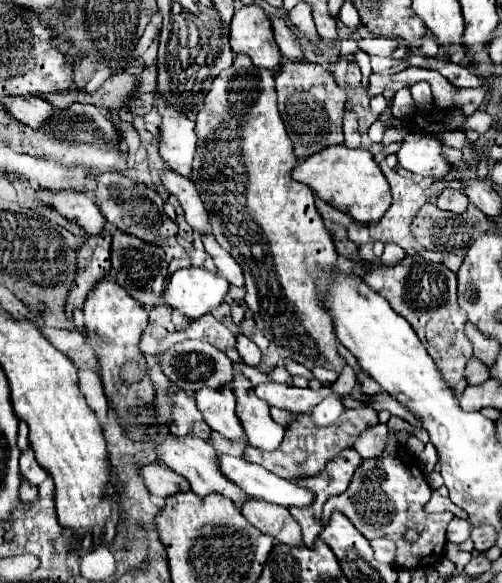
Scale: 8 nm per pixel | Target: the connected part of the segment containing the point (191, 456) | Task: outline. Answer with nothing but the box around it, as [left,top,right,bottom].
[156,434,248,506]

